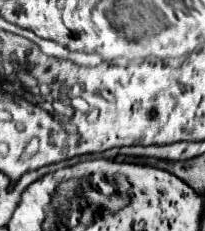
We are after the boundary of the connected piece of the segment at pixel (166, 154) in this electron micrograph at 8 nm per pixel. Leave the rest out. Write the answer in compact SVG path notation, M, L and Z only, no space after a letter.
M179 143L171 145L151 145L151 147L117 147L103 151L103 159L113 159L115 155L135 155L135 157L155 157L165 161L179 161Z

